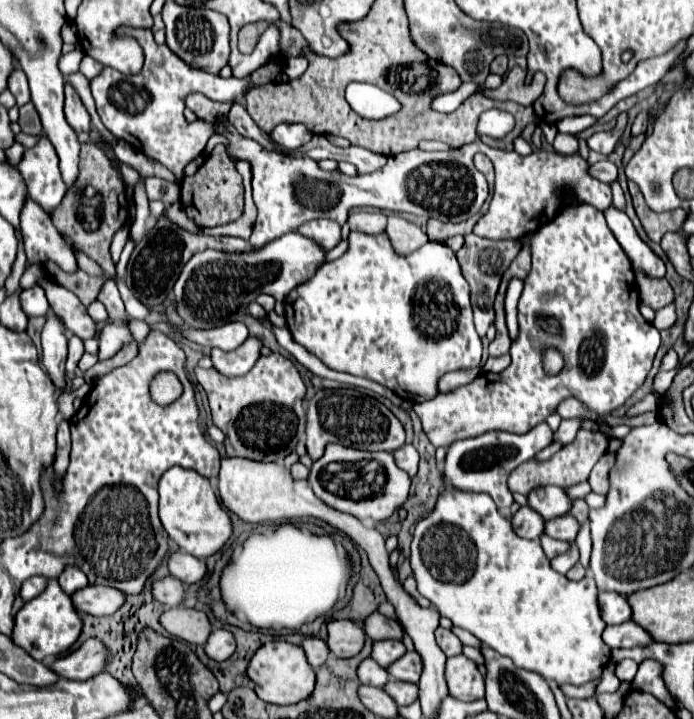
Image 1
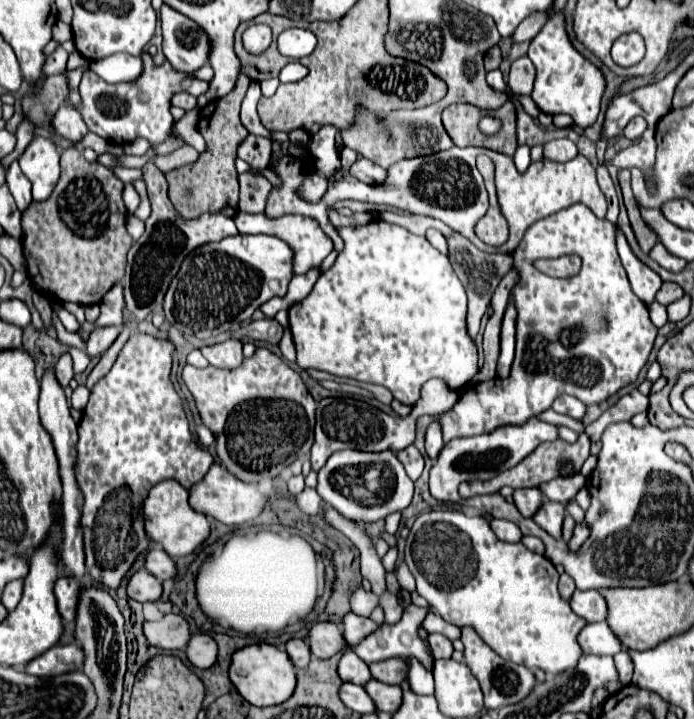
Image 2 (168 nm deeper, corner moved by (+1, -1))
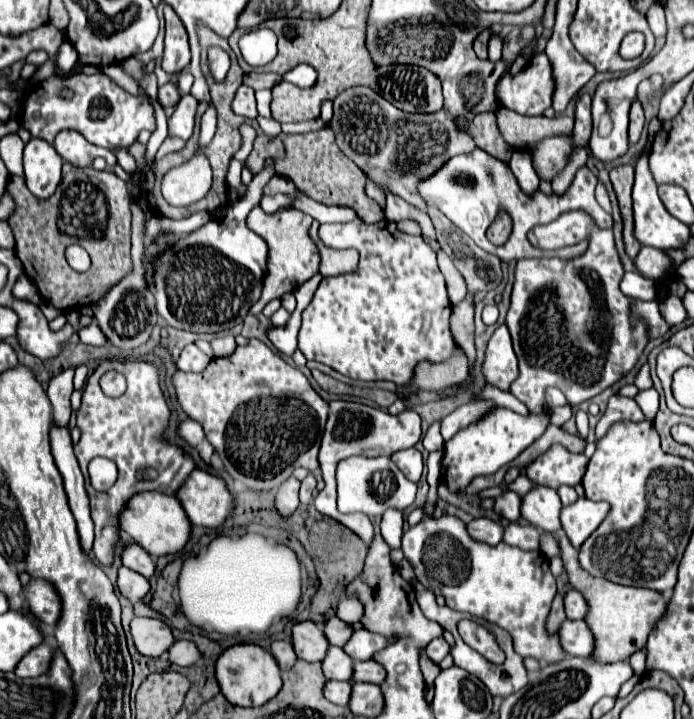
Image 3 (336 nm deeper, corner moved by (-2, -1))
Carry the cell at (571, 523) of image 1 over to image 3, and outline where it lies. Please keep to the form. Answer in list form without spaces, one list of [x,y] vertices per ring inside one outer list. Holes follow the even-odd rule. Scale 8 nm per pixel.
[[[534,486],[528,494],[522,496],[520,502],[520,516],[534,524],[536,528],[542,528],[544,532],[560,532],[562,524],[560,524],[560,498],[556,494],[556,490],[546,488],[546,486]]]

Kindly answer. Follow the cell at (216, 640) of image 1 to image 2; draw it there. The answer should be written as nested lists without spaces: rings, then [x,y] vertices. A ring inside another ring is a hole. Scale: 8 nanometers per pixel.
[[[193,634],[189,640],[189,650],[187,658],[193,662],[197,668],[211,668],[217,662],[217,642],[209,634]]]

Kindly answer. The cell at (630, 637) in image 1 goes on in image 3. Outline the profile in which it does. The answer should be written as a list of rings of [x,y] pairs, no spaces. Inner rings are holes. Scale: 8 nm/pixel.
[[[564,620],[560,630],[560,646],[570,656],[590,656],[594,650],[594,636],[590,636],[590,628],[586,628],[584,620]]]

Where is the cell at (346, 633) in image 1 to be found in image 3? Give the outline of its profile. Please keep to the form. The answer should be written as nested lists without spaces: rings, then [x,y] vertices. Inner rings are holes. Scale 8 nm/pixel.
[[[306,620],[298,622],[292,628],[292,646],[298,658],[306,662],[320,662],[322,656],[326,656],[326,636],[322,636],[322,630]]]

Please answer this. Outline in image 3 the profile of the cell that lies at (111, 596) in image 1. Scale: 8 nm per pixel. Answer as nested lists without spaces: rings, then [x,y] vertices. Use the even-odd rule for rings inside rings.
[[[30,580],[22,588],[22,592],[28,602],[28,610],[40,620],[40,624],[46,630],[46,636],[50,638],[62,608],[58,594],[54,592],[54,588],[50,588],[50,584],[46,584],[46,580]]]

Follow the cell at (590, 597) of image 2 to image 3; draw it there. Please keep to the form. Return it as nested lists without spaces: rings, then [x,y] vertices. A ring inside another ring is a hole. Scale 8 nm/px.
[[[570,590],[564,596],[564,612],[568,620],[582,620],[582,616],[586,616],[586,600],[582,600],[580,592]]]

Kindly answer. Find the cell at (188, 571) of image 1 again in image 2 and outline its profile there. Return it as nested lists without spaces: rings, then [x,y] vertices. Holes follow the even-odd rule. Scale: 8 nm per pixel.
[[[151,548],[145,556],[145,568],[159,580],[173,580],[177,578],[177,564],[175,560],[161,548]]]

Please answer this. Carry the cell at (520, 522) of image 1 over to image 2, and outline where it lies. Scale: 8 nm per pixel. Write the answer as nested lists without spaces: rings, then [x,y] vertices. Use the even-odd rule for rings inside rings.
[[[493,518],[491,526],[495,528],[495,534],[499,536],[499,540],[521,542],[521,538],[523,538],[521,528],[515,522],[511,522],[511,520],[497,520],[497,518]]]

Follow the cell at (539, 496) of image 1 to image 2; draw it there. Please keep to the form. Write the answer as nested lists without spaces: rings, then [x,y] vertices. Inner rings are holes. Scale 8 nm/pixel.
[[[525,488],[525,490],[515,490],[513,494],[515,498],[515,506],[519,508],[519,512],[525,516],[525,518],[533,518],[535,512],[543,506],[545,502],[545,496],[539,488]]]

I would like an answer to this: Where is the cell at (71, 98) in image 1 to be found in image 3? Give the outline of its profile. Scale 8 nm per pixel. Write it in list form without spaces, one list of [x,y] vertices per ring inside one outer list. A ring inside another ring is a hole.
[[[78,132],[58,134],[56,140],[54,140],[54,148],[62,156],[64,162],[68,162],[72,166],[78,166],[78,168],[92,166],[92,160],[98,158],[98,156],[102,156],[110,166],[114,164],[114,154],[110,150],[94,148],[94,144],[88,144],[86,138]]]

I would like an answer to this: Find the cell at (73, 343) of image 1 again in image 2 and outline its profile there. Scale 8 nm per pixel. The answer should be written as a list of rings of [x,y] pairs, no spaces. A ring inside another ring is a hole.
[[[67,352],[59,358],[59,362],[55,366],[55,376],[57,376],[61,386],[65,386],[65,388],[69,386],[71,378],[73,378],[73,362],[71,362],[71,356]]]

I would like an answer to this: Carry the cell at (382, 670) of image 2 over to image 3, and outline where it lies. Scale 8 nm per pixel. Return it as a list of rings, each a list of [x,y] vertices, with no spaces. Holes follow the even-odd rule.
[[[374,660],[366,662],[354,662],[352,670],[352,682],[372,682],[372,684],[382,684],[384,672],[380,664],[374,664]]]

